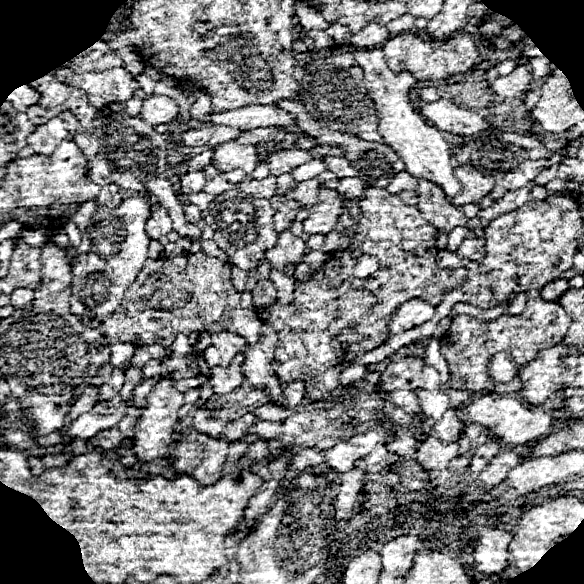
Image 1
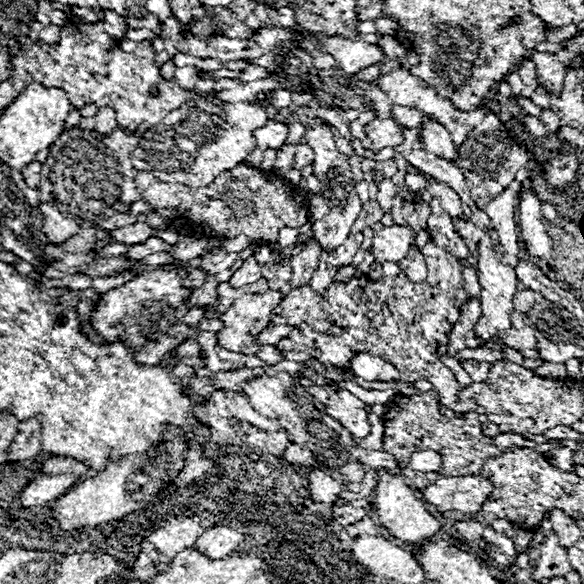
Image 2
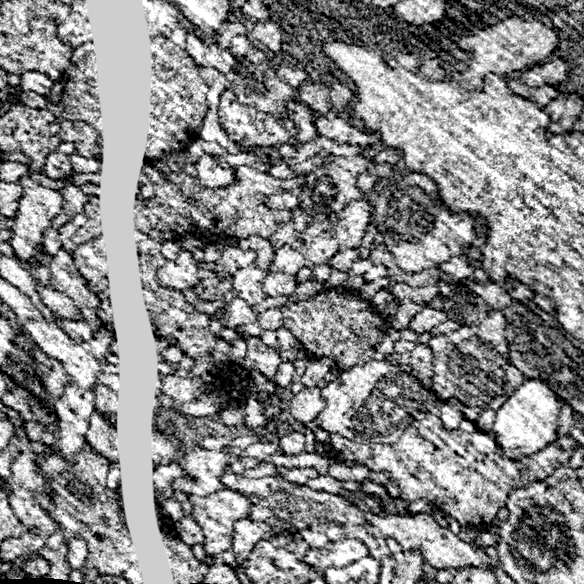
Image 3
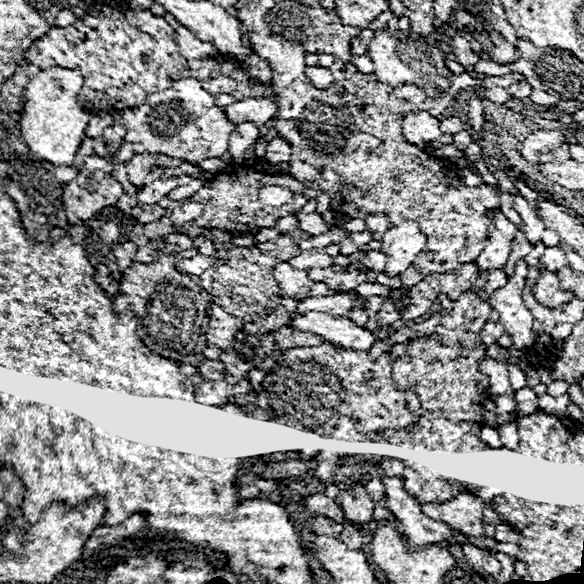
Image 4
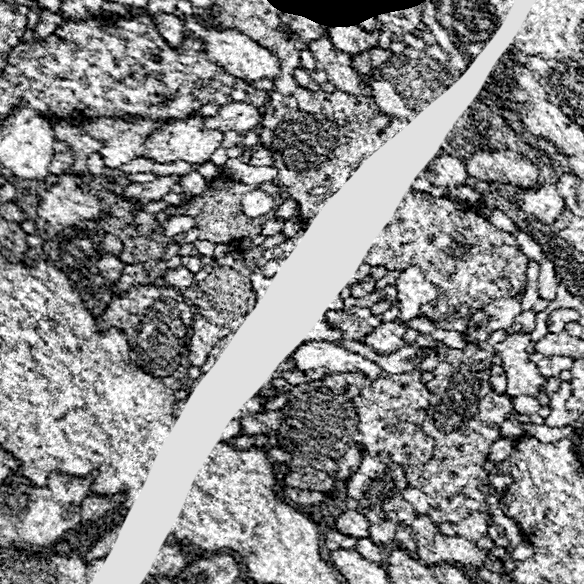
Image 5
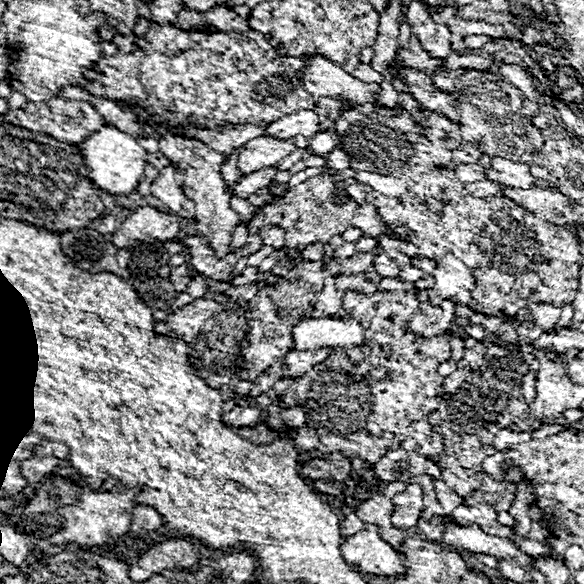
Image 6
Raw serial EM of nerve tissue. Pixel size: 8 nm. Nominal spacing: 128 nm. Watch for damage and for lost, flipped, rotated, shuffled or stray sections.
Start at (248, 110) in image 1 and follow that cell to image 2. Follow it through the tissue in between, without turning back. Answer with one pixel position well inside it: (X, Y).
(437, 138)

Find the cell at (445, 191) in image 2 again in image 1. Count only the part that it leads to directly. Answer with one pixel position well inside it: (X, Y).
(280, 164)

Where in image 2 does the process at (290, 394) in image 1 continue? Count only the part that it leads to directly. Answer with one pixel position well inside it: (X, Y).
(271, 336)

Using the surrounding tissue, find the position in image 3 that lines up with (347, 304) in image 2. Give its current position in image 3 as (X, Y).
(223, 223)

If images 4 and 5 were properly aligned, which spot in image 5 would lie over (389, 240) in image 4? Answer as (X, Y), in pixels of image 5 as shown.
(405, 279)

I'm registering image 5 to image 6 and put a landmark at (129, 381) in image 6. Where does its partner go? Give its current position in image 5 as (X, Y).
(75, 385)

